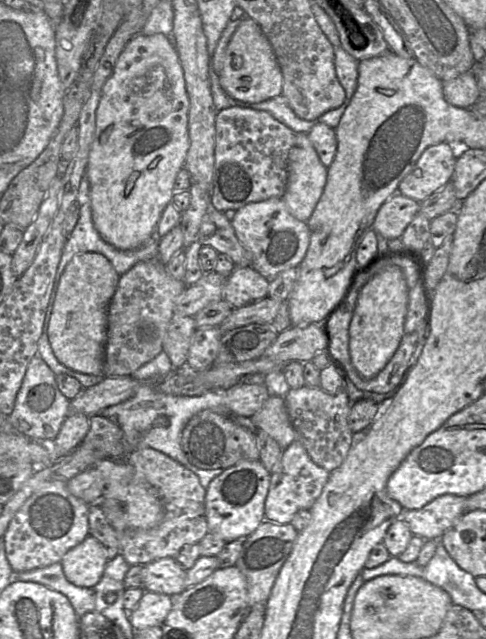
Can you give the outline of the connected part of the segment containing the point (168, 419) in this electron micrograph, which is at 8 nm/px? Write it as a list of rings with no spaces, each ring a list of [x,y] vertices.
[[[161,351],[154,359],[142,365],[130,375],[138,380],[140,386],[136,393],[128,400],[108,407],[94,416],[102,416],[116,422],[125,436],[127,444],[127,457],[135,448],[152,448],[160,451],[186,468],[194,472],[203,488],[207,488],[210,482],[219,476],[224,469],[204,470],[193,466],[187,459],[181,447],[182,431],[189,420],[203,410],[212,410],[225,416],[237,424],[256,433],[257,427],[251,418],[238,416],[226,406],[225,392],[207,392],[200,396],[173,396],[159,390],[159,385],[176,370],[165,351]]]

